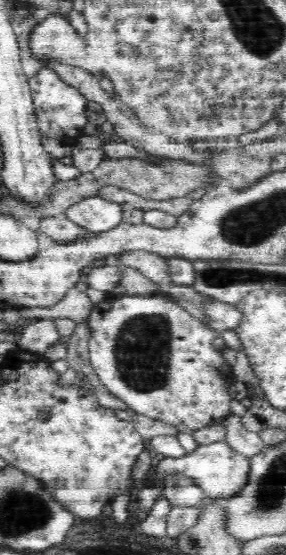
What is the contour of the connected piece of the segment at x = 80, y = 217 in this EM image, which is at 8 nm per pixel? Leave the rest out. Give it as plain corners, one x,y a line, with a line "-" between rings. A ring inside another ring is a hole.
89,195
71,203
65,214
78,228
92,233
105,232
123,223
121,206
98,195

